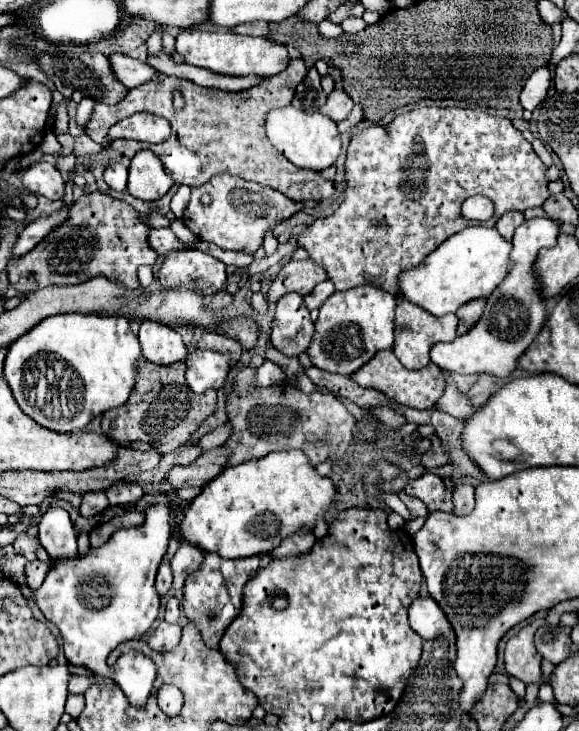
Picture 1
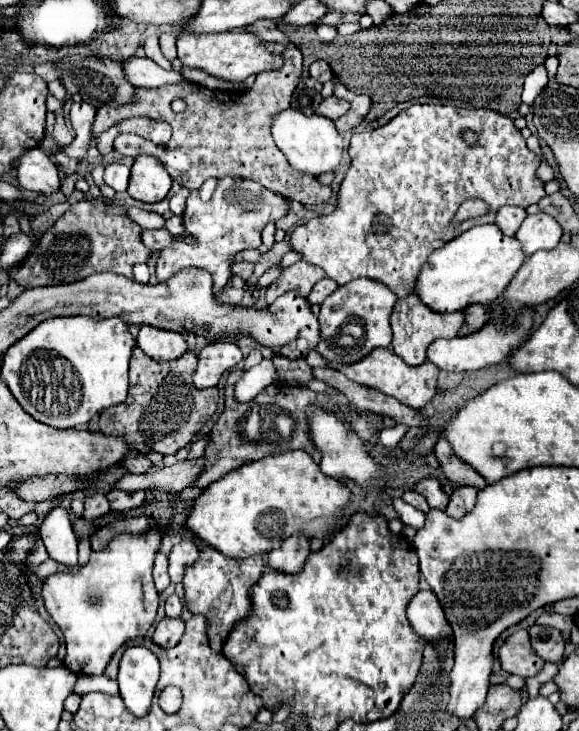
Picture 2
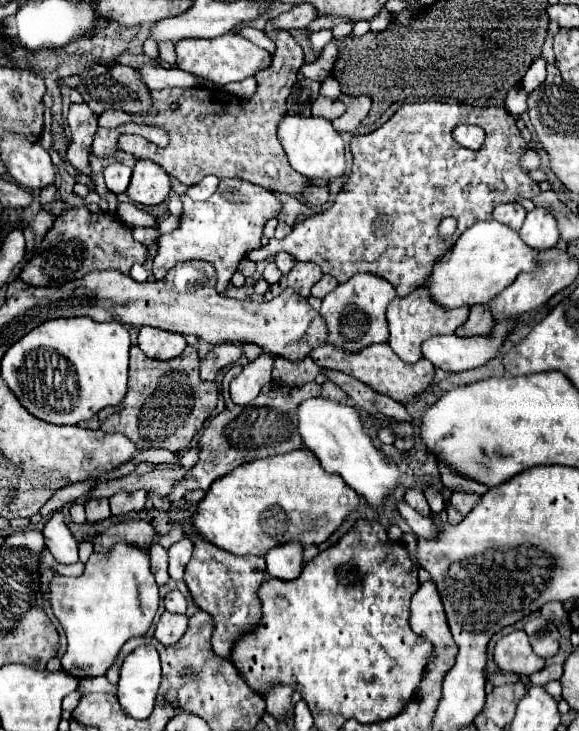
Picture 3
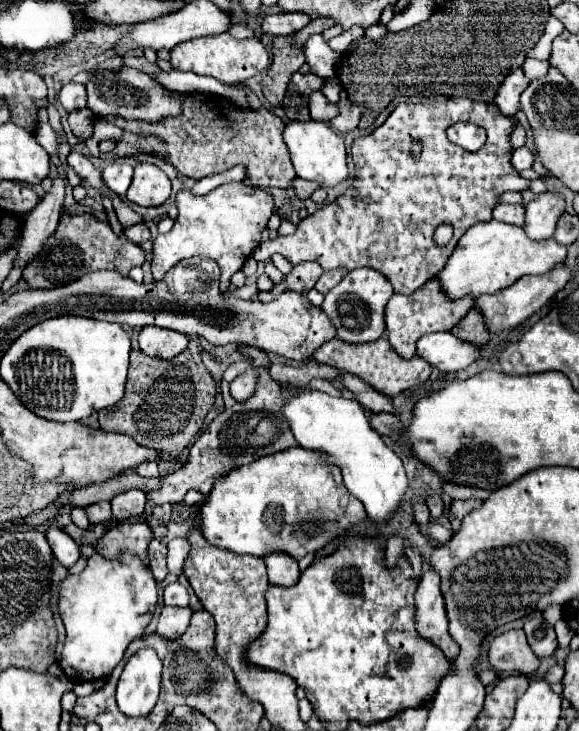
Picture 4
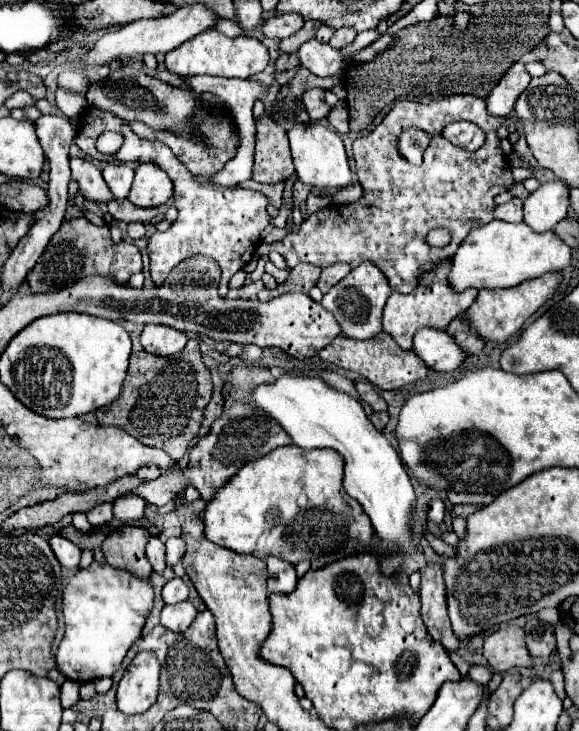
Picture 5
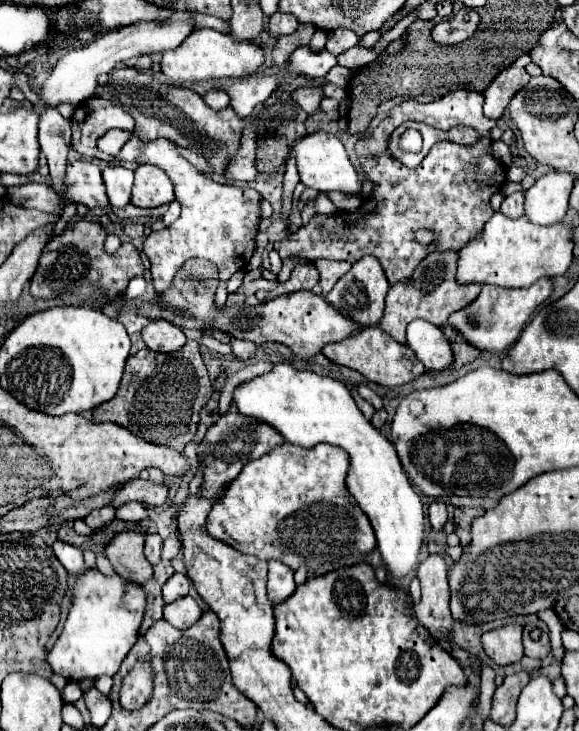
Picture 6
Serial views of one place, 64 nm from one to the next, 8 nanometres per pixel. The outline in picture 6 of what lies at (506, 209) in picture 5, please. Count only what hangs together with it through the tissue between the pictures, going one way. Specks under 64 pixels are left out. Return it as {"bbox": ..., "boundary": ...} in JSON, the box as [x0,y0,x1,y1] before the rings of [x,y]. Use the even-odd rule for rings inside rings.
{"bbox":[500,192,524,218],"boundary":[[[514,192],[514,194],[506,196],[506,200],[500,206],[500,212],[510,218],[520,218],[524,214],[524,194]]]}

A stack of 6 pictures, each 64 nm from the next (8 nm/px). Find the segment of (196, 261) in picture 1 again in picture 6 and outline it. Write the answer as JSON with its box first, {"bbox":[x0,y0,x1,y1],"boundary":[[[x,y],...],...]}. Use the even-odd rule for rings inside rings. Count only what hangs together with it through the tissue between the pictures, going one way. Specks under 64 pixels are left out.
{"bbox":[72,98,262,308],"boundary":[[[102,98],[84,100],[72,116],[72,146],[86,158],[98,158],[96,140],[110,128],[134,132],[134,120],[122,108]],[[132,136],[124,148],[120,150],[120,156],[114,160],[122,162],[136,162],[136,164],[154,164],[160,166],[168,178],[174,184],[176,200],[182,206],[180,218],[170,224],[168,228],[160,232],[152,232],[150,238],[144,242],[144,254],[150,260],[150,272],[152,282],[158,294],[162,294],[176,276],[178,268],[190,260],[190,258],[208,258],[214,262],[220,270],[220,286],[216,290],[216,306],[222,308],[226,302],[226,282],[230,276],[242,268],[252,258],[252,252],[256,248],[256,234],[258,226],[262,222],[260,214],[260,202],[262,196],[252,188],[240,188],[234,184],[220,184],[214,182],[210,176],[198,172],[192,164],[188,164],[176,150],[176,146],[168,140],[154,140],[144,142],[136,136]]]}

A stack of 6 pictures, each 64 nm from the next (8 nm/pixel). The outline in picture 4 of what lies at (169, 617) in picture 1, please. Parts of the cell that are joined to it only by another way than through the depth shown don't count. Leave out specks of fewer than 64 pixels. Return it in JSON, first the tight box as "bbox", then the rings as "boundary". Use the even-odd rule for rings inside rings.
{"bbox":[164,582,188,608],"boundary":[[[174,582],[170,586],[166,586],[164,590],[164,604],[166,606],[174,606],[174,608],[186,608],[188,606],[188,592],[182,584]]]}

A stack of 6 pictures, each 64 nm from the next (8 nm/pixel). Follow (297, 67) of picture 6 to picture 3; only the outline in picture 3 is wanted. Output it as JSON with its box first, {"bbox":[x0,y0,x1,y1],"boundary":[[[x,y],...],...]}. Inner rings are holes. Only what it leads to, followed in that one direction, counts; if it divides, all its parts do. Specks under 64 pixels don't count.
{"bbox":[310,30,334,50],"boundary":[[[318,30],[318,32],[312,32],[310,34],[310,40],[312,40],[314,50],[322,50],[332,38],[334,38],[332,36],[332,30]]]}

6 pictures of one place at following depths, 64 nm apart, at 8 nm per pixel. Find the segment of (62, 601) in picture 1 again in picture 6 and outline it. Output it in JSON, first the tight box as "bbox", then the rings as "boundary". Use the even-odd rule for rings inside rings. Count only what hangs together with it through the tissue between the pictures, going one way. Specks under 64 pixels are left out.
{"bbox":[48,568,146,682],"boundary":[[[88,568],[84,574],[76,576],[68,610],[70,614],[64,630],[54,648],[48,652],[52,670],[74,682],[84,678],[94,680],[98,676],[114,676],[126,652],[138,640],[138,628],[146,610],[144,588],[140,584],[126,582],[118,574],[106,576],[98,568]]]}

